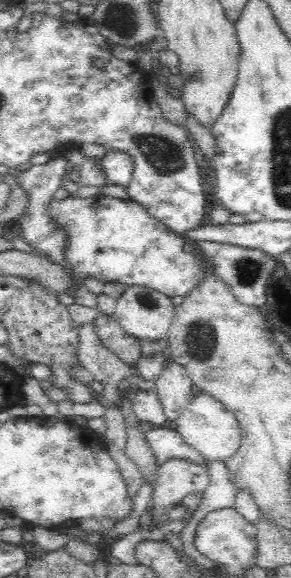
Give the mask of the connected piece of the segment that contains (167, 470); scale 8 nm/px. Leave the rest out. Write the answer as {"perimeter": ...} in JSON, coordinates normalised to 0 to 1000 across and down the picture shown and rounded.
{"perimeter":[[[591,794],[540,817],[512,886],[529,910],[557,913],[581,907],[584,882],[625,870],[625,862],[667,848],[704,849],[722,837],[715,815],[653,798]]]}

